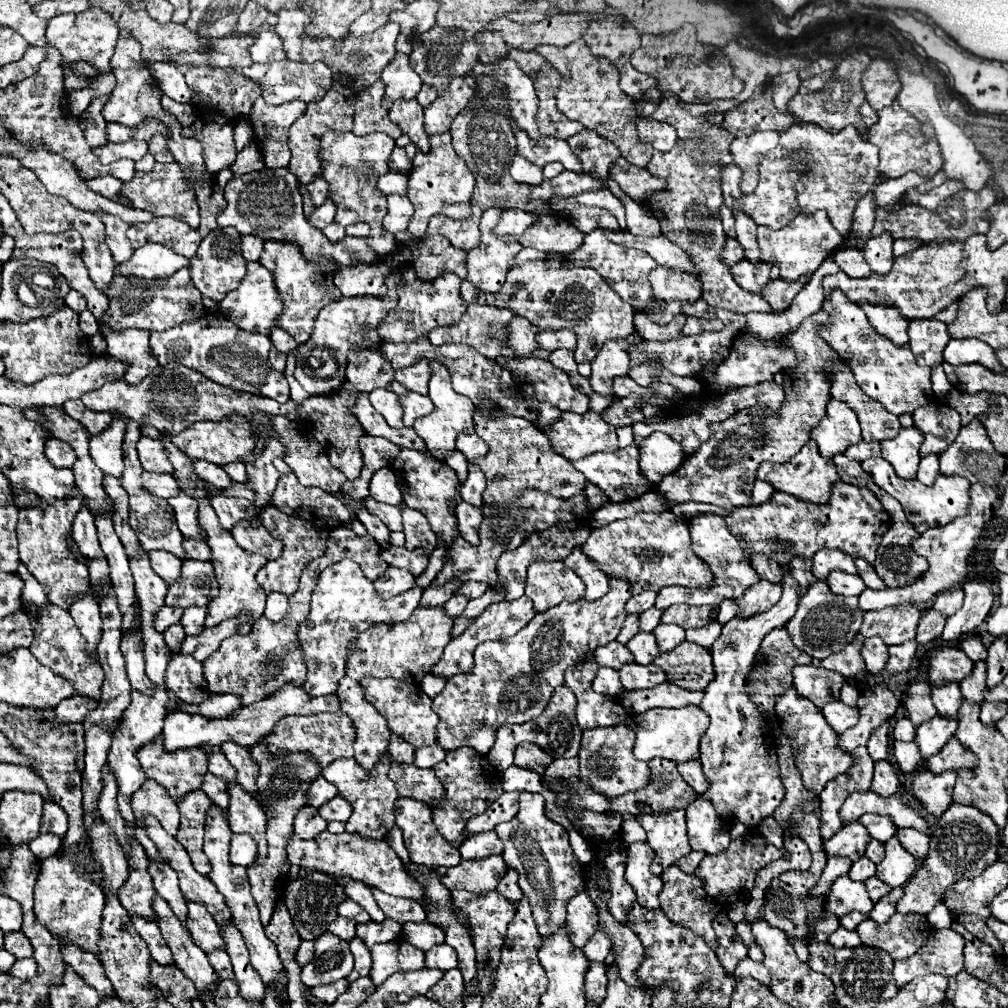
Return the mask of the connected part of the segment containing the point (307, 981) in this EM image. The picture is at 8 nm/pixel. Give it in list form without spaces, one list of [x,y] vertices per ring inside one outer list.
[[[326,931],[316,939],[314,949],[314,959],[302,967],[302,983],[306,987],[334,983],[350,975],[354,959],[346,941]]]

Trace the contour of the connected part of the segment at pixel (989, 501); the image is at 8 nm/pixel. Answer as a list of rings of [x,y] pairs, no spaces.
[[[972,485],[970,487],[970,507],[968,513],[940,529],[928,529],[924,531],[918,539],[910,541],[910,547],[928,561],[928,569],[910,585],[904,587],[886,587],[882,591],[872,591],[866,589],[858,599],[860,599],[860,609],[862,611],[872,611],[872,609],[884,609],[890,605],[902,605],[902,603],[910,603],[910,605],[920,605],[926,603],[930,597],[958,585],[960,581],[964,581],[967,576],[967,563],[970,551],[974,549],[981,537],[982,529],[984,529],[984,509],[992,509],[994,501],[998,499],[996,491],[992,487],[982,487],[982,485]]]

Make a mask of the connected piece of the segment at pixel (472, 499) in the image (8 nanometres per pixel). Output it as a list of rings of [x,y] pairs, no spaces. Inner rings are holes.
[[[474,463],[468,465],[468,477],[460,487],[460,497],[462,501],[468,501],[474,507],[482,505],[482,493],[486,489],[486,475],[482,473],[482,469]]]

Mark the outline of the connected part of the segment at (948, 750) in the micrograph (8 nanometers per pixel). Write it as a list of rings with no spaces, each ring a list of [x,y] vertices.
[[[952,737],[942,751],[938,751],[934,757],[926,761],[928,769],[932,773],[944,773],[944,771],[960,771],[962,767],[974,765],[976,757],[972,751],[968,751],[956,737]]]

